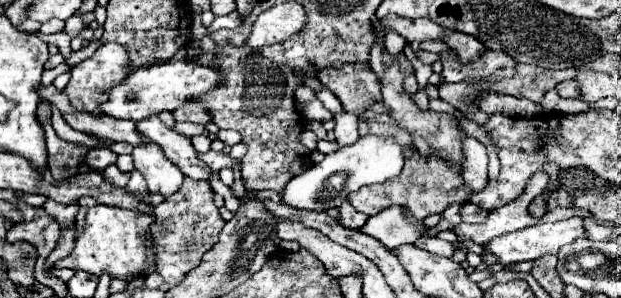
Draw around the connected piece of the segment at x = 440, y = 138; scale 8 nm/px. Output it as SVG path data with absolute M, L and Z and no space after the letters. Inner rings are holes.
M394 61L390 67L386 67L386 77L382 81L382 105L390 107L390 117L396 119L396 125L408 129L408 133L414 137L414 145L422 155L438 155L448 159L454 165L462 165L462 139L464 131L458 125L458 119L448 113L434 113L434 111L420 111L410 95L402 87L404 75L398 69L398 61Z

